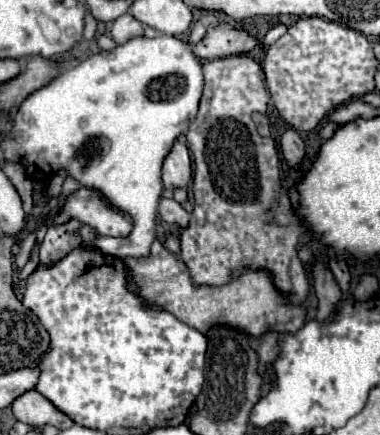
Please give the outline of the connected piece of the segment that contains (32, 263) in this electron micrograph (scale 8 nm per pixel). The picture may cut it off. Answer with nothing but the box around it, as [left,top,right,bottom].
[19,247,39,294]

